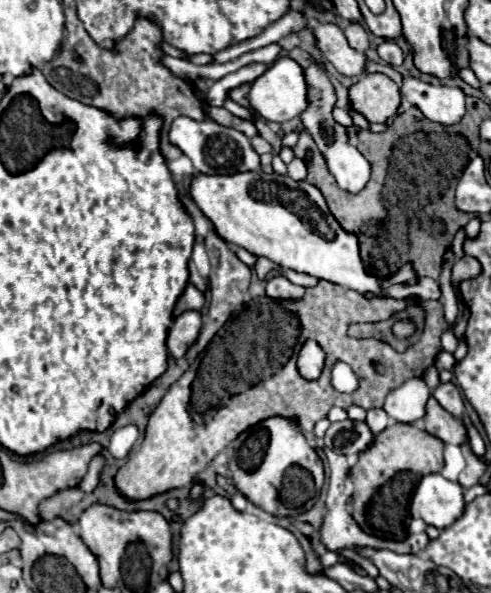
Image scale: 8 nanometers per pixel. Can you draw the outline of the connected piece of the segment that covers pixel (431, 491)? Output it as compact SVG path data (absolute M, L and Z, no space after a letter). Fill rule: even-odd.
M441 473L425 475L411 501L411 515L437 529L451 527L463 511L463 487L445 479Z

